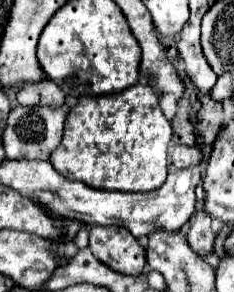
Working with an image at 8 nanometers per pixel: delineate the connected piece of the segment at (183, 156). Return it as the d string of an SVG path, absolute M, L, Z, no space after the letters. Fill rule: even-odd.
M175 145L173 153L171 153L171 163L177 169L187 169L187 167L195 167L203 161L201 149L199 147L187 147L187 145Z

